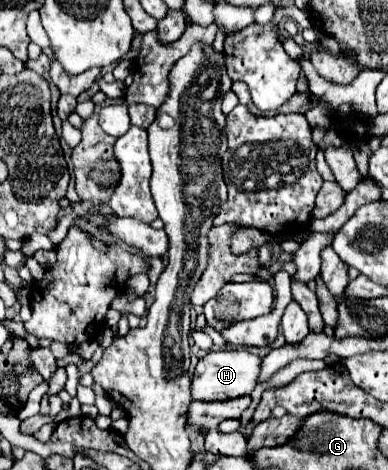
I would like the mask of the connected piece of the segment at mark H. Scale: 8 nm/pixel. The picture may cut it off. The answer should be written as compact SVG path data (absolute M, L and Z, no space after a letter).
M225 349L211 351L199 359L191 383L191 395L199 401L225 401L243 395L251 395L257 385L257 375L261 371L261 357L249 349Z

